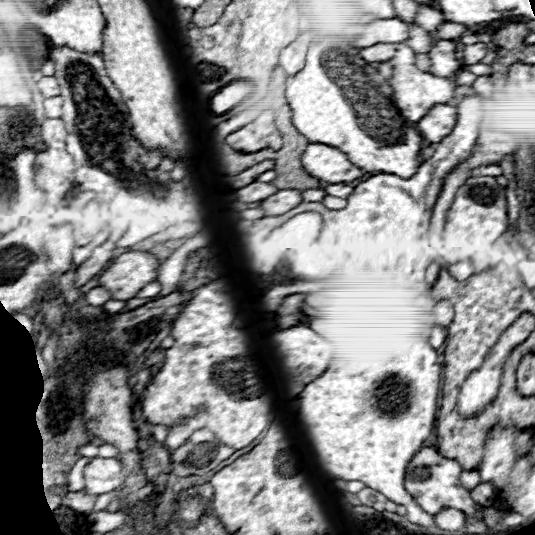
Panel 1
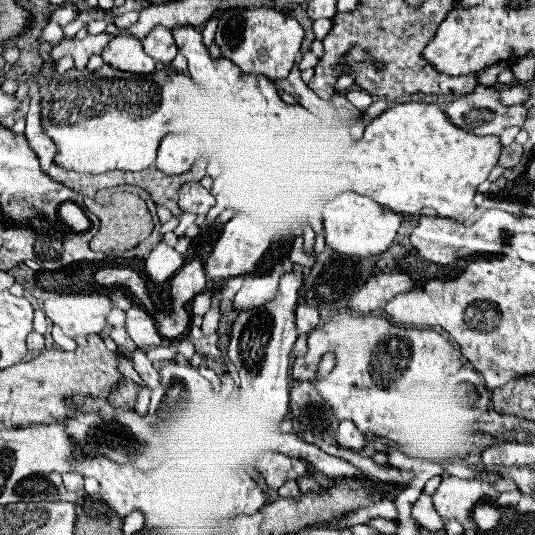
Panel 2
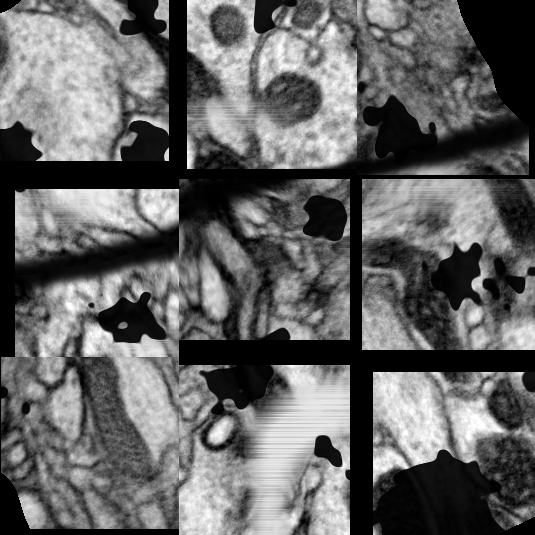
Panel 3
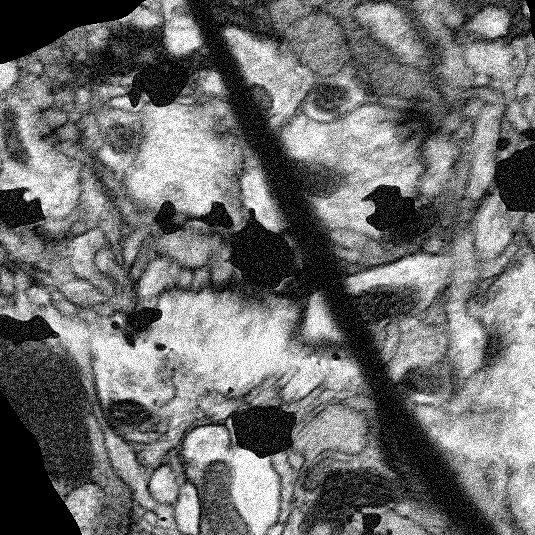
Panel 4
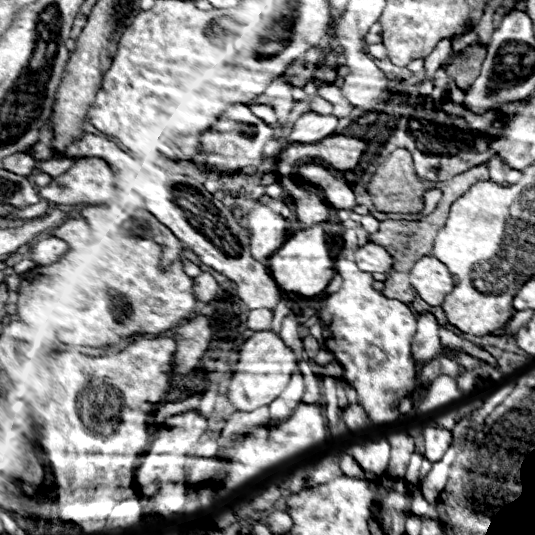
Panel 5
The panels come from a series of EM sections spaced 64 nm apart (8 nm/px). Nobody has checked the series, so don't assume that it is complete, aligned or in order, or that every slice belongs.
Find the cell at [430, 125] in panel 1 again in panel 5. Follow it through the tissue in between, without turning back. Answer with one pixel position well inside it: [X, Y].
[533, 337]

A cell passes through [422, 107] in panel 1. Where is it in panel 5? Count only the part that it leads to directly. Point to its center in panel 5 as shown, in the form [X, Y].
[534, 294]

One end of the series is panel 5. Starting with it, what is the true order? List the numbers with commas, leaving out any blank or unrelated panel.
5, 4, 2, 3, 1

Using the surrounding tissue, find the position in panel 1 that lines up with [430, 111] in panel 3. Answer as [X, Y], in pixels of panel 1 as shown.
[66, 372]

